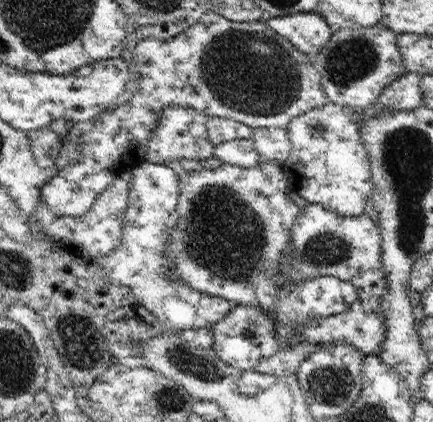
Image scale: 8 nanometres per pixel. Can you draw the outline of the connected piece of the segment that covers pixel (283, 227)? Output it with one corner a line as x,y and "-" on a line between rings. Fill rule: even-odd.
223,152
219,155
212,156
210,159
176,159
174,161
168,161
164,163
168,167
172,168
179,178
180,194
177,204
177,211
179,212
179,222
176,225
176,232
171,234
171,242
167,246
168,256
171,256
171,262
175,262
175,269
173,270
173,276
180,277
180,280
187,282
194,290
202,291
203,293
209,294
210,296
220,296
228,300
230,304
235,305
242,304
252,307
260,307
264,313
269,314
270,318
275,319
275,333
276,338
279,342
296,342
300,338
300,333
298,333
298,328
308,320
308,324
313,322
316,318
324,318
328,315
337,315
339,312
346,311
351,307
356,300
356,287
345,280
338,279
336,277
327,276
315,276
311,279
306,279
305,282
299,285
286,285
286,283
280,283
282,277
282,270
284,266
288,266
288,244
290,243
290,230
296,216
302,211
302,209
294,203
291,196
286,194
286,181
287,178
284,176
284,172
281,170
281,166
277,162
257,161
255,165
247,164
245,166
240,166
230,157
228,152
-
254,200
264,200
262,208
258,206
256,210
262,210
264,214
258,218
250,206
244,206
246,202
254,202

